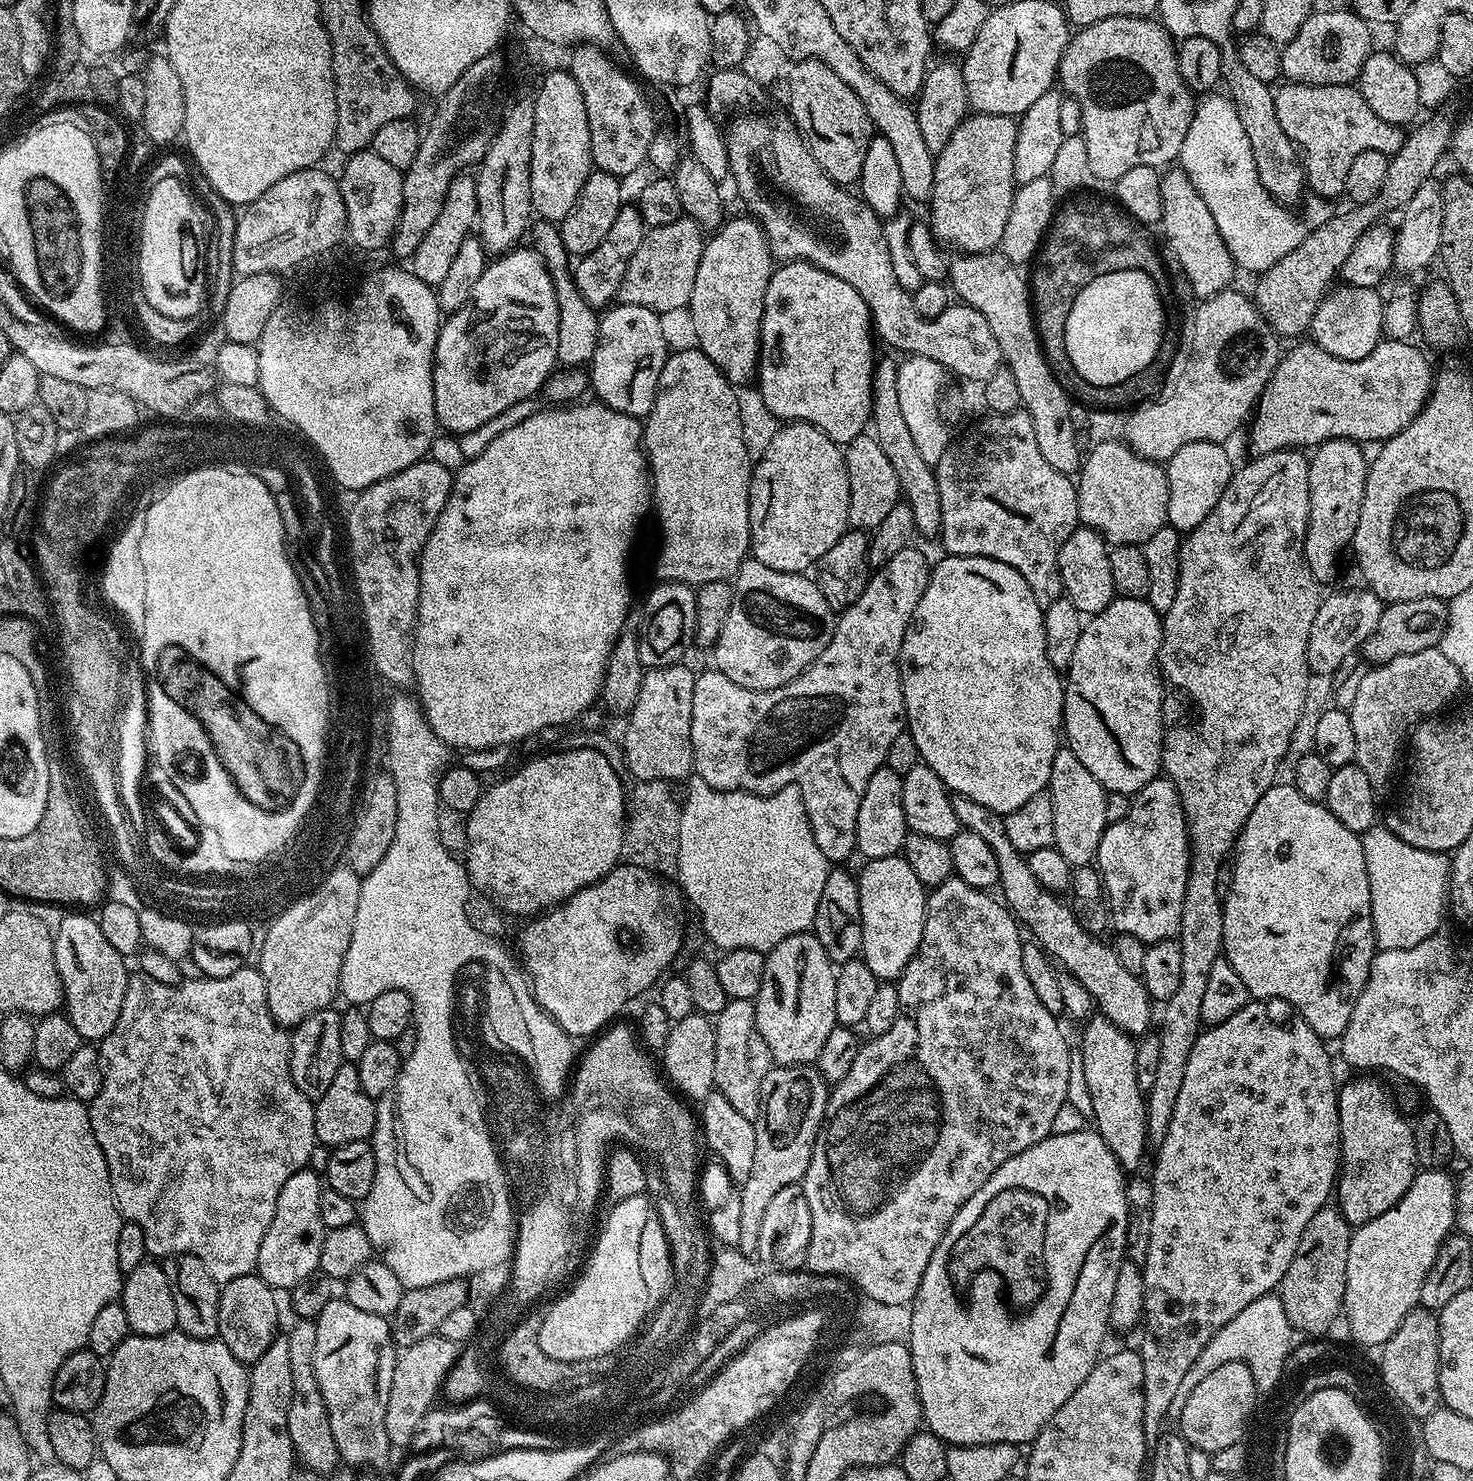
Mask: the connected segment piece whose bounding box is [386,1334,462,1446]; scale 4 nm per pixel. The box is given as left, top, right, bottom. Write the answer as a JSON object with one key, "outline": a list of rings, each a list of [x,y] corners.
{"outline":[[[439,1334],[422,1338],[422,1342],[414,1342],[414,1346],[403,1349],[397,1355],[394,1382],[390,1382],[390,1398],[386,1402],[386,1434],[389,1445],[408,1446],[413,1443],[415,1432],[420,1428],[426,1413],[431,1412],[437,1403],[444,1379],[460,1355],[462,1352],[458,1345]]]}

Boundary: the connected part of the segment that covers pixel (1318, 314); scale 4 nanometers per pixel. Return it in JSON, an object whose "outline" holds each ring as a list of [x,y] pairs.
{"outline":[[[1345,284],[1335,287],[1332,294],[1325,296],[1315,311],[1310,329],[1313,341],[1328,354],[1343,361],[1366,358],[1383,337],[1384,298],[1375,288],[1350,287]]]}

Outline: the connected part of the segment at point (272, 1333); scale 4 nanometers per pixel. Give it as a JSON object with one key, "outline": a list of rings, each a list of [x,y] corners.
{"outline":[[[255,1274],[234,1278],[220,1289],[218,1339],[227,1346],[230,1354],[234,1354],[234,1358],[238,1358],[245,1366],[255,1364],[278,1339],[276,1327],[280,1324],[280,1308],[276,1305],[276,1296],[274,1289],[261,1276]]]}

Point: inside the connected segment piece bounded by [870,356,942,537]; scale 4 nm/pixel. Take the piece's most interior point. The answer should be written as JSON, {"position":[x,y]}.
{"position":[918,485]}

